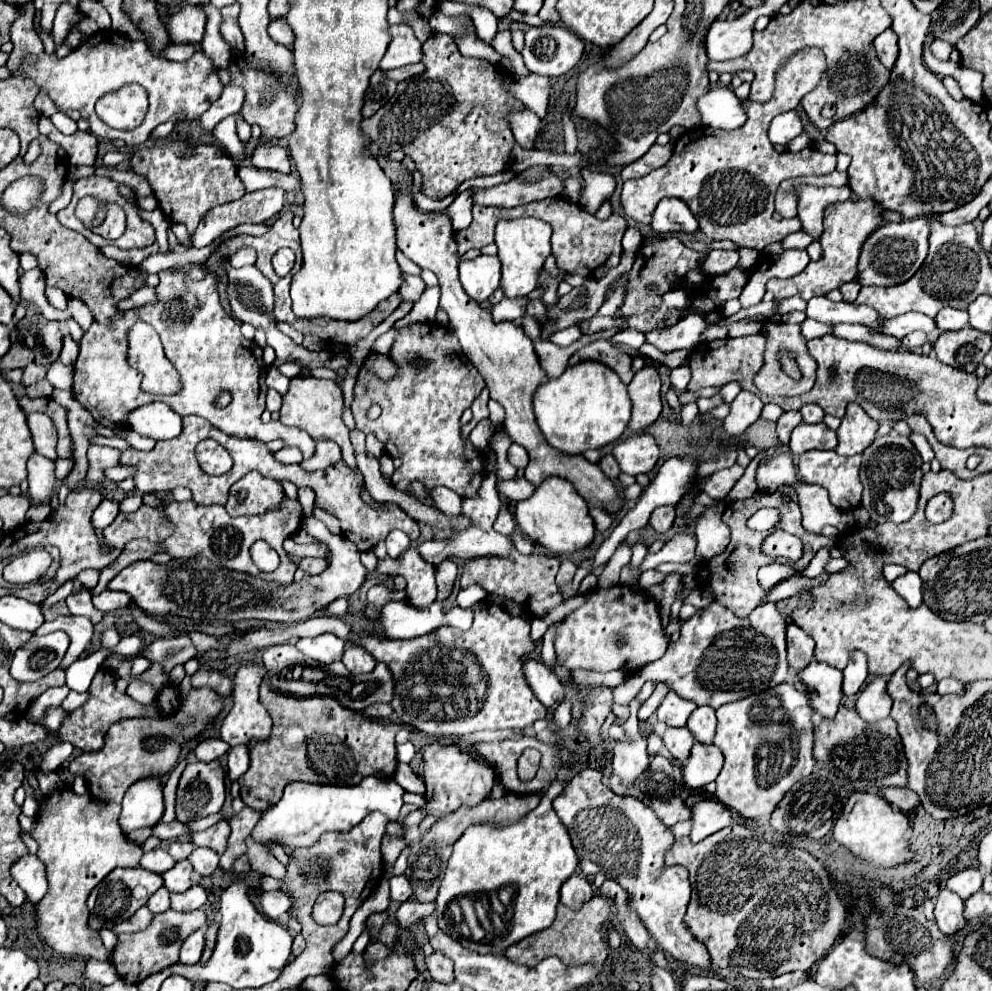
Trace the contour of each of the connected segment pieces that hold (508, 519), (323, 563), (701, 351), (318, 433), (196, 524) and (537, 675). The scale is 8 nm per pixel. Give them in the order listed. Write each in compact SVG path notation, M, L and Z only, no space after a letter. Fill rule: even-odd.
M503 505L503 507L499 509L499 515L497 515L497 519L495 519L493 529L495 529L497 533L501 533L501 535L509 535L509 533L513 533L513 529L515 529L515 521L513 521L513 515L511 515L511 511L507 509L507 505Z
M307 557L307 559L301 559L299 567L305 571L305 575L319 575L321 571L325 571L329 565L327 559L313 559L313 557Z
M749 335L741 339L723 339L723 341L711 341L707 345L699 345L693 349L689 367L691 367L691 381L687 385L687 391L697 391L711 385L725 385L731 381L737 381L741 389L757 393L757 387L753 385L755 373L763 365L763 349L765 349L765 337L763 335Z
M293 377L289 391L283 395L283 405L281 405L281 423L285 425L295 425L303 431L307 431L313 439L331 439L339 447L343 447L343 461L347 465L355 465L355 455L353 447L349 441L349 429L345 427L341 419L341 407L343 407L343 393L341 389L329 381L329 379L315 379L315 377Z
M285 499L281 509L265 513L265 515L253 515L253 517L231 517L223 505L195 505L193 501L169 501L165 505L165 515L169 519L169 523L175 525L175 533L171 537L167 537L161 543L149 543L147 539L133 539L125 545L123 553L113 561L111 567L105 567L101 571L101 579L99 585L91 591L91 593L101 593L107 589L107 583L127 565L141 561L141 559L149 559L153 553L169 553L171 557L195 557L195 555L203 555L211 561L215 561L215 565L223 565L227 569L235 569L235 571L243 571L249 575L261 575L260 570L256 567L249 555L249 547L257 541L263 539L267 541L281 557L279 567L273 572L273 580L279 583L291 583L293 581L293 573L297 569L297 565L291 561L291 557L285 553L285 549L281 547L283 541L287 537L291 537L303 521L303 511L299 501L291 501Z
M527 659L525 661L525 677L537 695L537 699L549 709L555 703L561 703L565 697L565 687L559 677L553 673L551 667L543 665L541 661Z

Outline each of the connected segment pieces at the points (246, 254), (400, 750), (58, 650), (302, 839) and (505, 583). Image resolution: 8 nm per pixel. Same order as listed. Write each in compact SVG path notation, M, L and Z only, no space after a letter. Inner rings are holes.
M243 247L243 249L239 249L239 251L235 251L235 257L231 259L231 265L233 267L243 267L243 265L251 265L251 263L255 263L255 251L251 249L251 247Z
M409 741L397 745L397 759L399 759L399 761L409 763L409 761L413 759L413 755L415 755L415 747L413 747Z
M63 631L49 635L33 635L23 643L11 661L11 677L15 681L35 681L55 671L69 649L69 637Z
M365 777L357 787L325 787L294 781L285 787L281 801L263 813L251 837L259 843L273 839L287 849L309 847L319 839L321 833L349 831L373 811L381 811L395 821L403 805L403 793L405 791L395 781L381 781L377 777Z
M513 549L507 557L493 555L493 557L467 559L459 581L461 581L461 587L479 583L481 587L487 589L489 595L497 595L497 597L505 597L505 599L523 599L521 605L529 613L533 613L535 617L543 617L563 601L557 591L557 585L555 585L557 569L559 569L559 559L555 559L555 557L547 557L543 553L523 555Z

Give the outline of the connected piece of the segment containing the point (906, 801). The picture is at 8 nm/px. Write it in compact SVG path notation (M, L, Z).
M895 787L895 789L883 789L883 797L893 803L895 807L899 807L903 813L911 813L913 809L919 807L919 797L917 793L911 793L905 787Z

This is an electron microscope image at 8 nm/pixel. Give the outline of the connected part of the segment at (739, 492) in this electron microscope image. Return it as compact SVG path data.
M765 451L760 453L751 460L741 479L737 481L733 489L729 492L727 499L734 502L745 500L752 497L757 491L756 485L756 470L762 459L765 458Z

